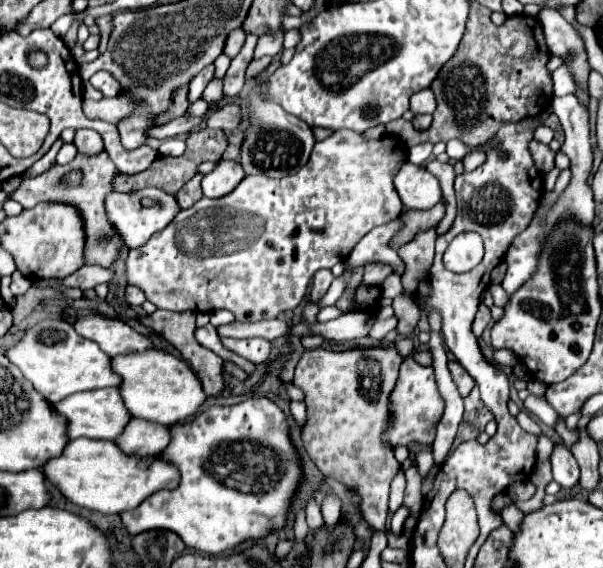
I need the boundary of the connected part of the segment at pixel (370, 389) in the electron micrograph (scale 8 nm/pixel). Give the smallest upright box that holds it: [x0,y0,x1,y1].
[294,348,410,551]

